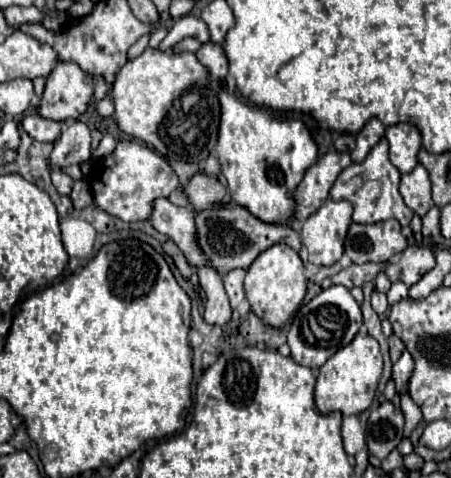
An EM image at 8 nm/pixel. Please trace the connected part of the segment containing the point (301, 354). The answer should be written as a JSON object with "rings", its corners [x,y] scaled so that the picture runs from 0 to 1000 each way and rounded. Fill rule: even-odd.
{"rings":[[[754,594],[732,598],[656,653],[639,695],[639,724],[647,732],[647,753],[683,770],[710,770],[732,745],[741,745],[741,736],[749,736],[754,728],[776,720],[776,711],[785,711],[798,682],[803,682],[803,653],[780,615],[772,611],[772,603]]]}

